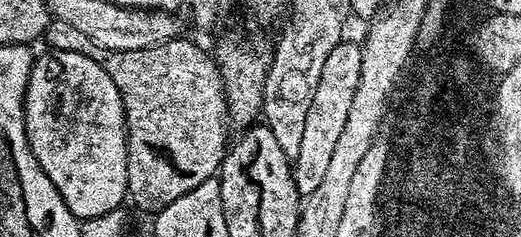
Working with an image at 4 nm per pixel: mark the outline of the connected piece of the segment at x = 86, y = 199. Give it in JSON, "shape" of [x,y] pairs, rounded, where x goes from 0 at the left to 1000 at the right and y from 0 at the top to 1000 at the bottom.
{"shape":[[[100,215],[67,253],[61,270],[58,342],[46,397],[46,523],[50,527],[50,578],[73,696],[92,734],[96,764],[104,764],[104,797],[127,848],[134,899],[148,924],[184,924],[192,907],[207,907],[213,890],[225,886],[232,869],[230,852],[242,840],[246,823],[246,536],[238,523],[238,430],[203,291],[196,291],[192,266],[182,266],[173,241],[157,224],[119,224],[117,215]]]}

